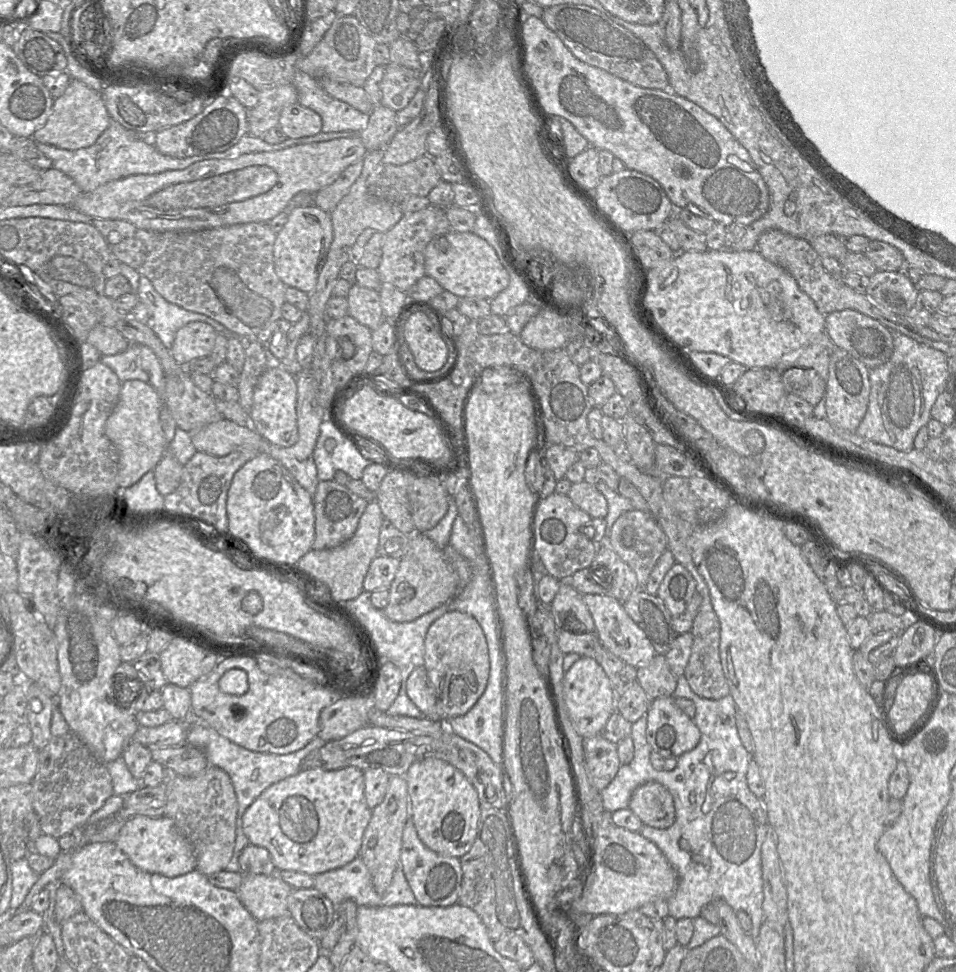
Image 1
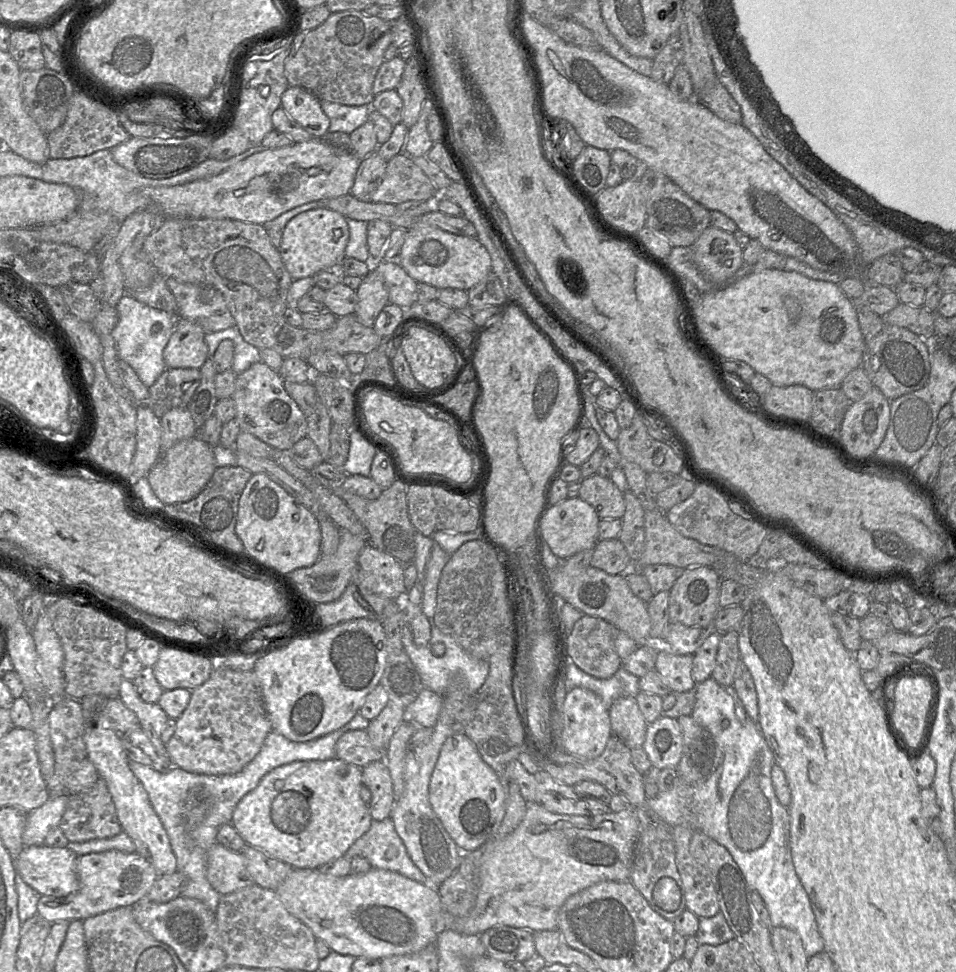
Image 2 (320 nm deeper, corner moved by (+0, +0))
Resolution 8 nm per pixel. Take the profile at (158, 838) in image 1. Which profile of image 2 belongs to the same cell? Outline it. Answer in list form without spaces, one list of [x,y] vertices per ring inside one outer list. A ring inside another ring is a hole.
[[[109,850],[78,856],[76,872],[79,889],[64,897],[42,895],[37,912],[50,923],[85,920],[86,918],[123,906],[133,906],[143,900],[159,877],[153,865],[137,852]]]

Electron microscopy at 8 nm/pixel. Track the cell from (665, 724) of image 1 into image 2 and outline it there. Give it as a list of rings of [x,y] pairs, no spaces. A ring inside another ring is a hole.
[[[661,715],[648,724],[642,748],[652,766],[660,770],[676,769],[683,752],[683,736],[677,719]]]

